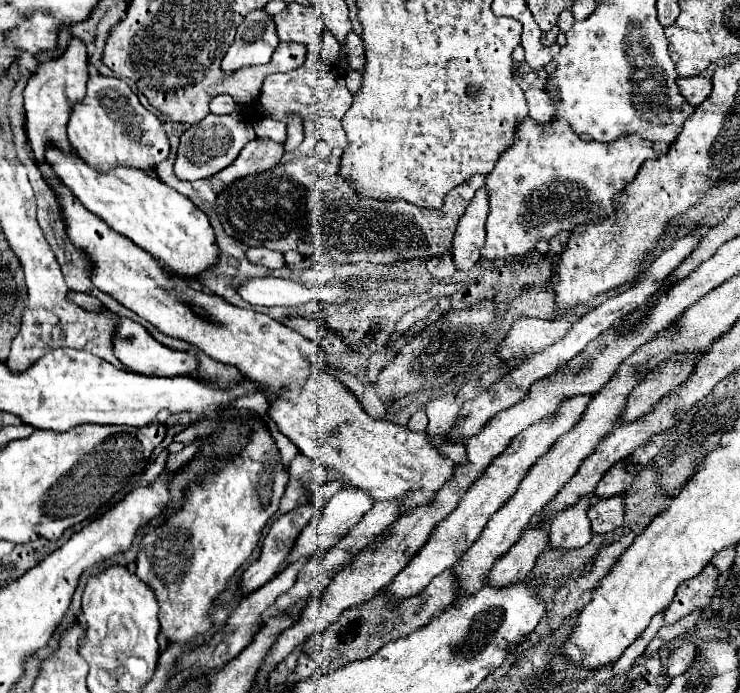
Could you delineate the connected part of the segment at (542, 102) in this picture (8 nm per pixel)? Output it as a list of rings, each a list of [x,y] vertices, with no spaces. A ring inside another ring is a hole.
[[[526,89],[526,101],[528,101],[528,107],[530,107],[530,117],[534,121],[548,121],[554,117],[554,105],[552,105],[552,99],[548,97],[548,93],[544,89]]]

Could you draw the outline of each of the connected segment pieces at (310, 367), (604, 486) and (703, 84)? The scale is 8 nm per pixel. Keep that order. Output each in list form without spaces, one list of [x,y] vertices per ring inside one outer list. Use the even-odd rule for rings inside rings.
[[[50,167],[44,169],[44,177],[58,197],[68,239],[84,253],[92,267],[92,283],[138,317],[150,321],[160,333],[184,339],[212,359],[234,365],[242,377],[260,383],[264,391],[268,391],[266,415],[276,423],[278,431],[312,461],[340,473],[348,485],[368,491],[376,501],[406,495],[402,501],[404,511],[428,505],[442,483],[454,475],[456,463],[440,455],[436,447],[426,441],[424,431],[410,431],[408,427],[366,415],[350,389],[330,373],[326,355],[312,341],[262,313],[230,305],[218,295],[206,295],[192,289],[182,279],[172,277],[150,253],[114,233],[104,221],[82,207]],[[190,303],[206,309],[210,317],[204,319],[196,315]]]
[[[622,461],[622,463],[614,465],[612,469],[608,469],[608,471],[604,473],[604,477],[600,479],[594,495],[596,495],[598,499],[606,499],[606,497],[614,497],[614,495],[618,495],[618,493],[624,493],[624,491],[630,487],[630,481],[632,481],[632,479],[634,479],[634,477],[632,477],[632,473],[628,471],[626,461]]]
[[[702,75],[688,77],[688,79],[678,79],[678,85],[680,85],[686,101],[694,107],[700,105],[702,101],[706,101],[706,97],[712,91],[712,81],[708,77],[702,77]]]

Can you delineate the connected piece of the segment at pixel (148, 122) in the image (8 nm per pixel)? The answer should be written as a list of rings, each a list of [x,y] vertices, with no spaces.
[[[96,75],[88,79],[86,97],[72,109],[68,137],[74,151],[98,173],[108,173],[114,167],[154,171],[170,153],[170,141],[158,115],[144,109],[134,89],[118,77]]]

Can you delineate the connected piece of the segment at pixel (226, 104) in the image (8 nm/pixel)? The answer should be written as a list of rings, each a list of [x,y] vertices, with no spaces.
[[[222,93],[222,95],[212,97],[210,103],[208,103],[208,107],[210,107],[210,113],[224,115],[224,113],[230,113],[232,109],[236,109],[236,103],[234,103],[234,99],[230,95],[224,95]]]

